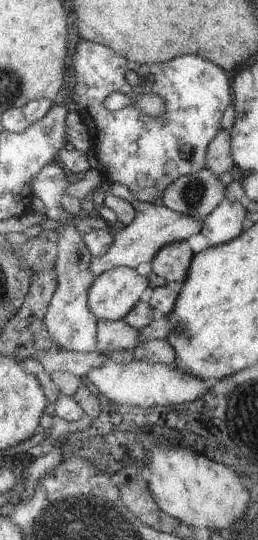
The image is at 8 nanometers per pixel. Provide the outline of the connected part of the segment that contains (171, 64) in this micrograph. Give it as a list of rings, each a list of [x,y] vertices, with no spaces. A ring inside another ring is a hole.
[[[82,40],[77,47],[77,51],[72,57],[73,71],[75,71],[75,87],[66,93],[69,99],[65,106],[68,110],[75,108],[79,110],[84,124],[91,136],[98,159],[101,176],[111,183],[117,181],[126,185],[135,199],[157,206],[163,205],[162,195],[164,189],[170,186],[178,177],[183,177],[200,169],[205,168],[206,149],[210,141],[222,129],[220,121],[223,112],[232,103],[231,75],[218,65],[213,65],[211,61],[205,61],[201,57],[193,55],[183,55],[179,59],[172,59],[168,62],[155,64],[136,64],[127,61],[112,49],[104,45]],[[135,71],[140,77],[138,85],[130,85],[127,82],[127,73]],[[113,91],[119,91],[124,95],[133,98],[137,94],[156,93],[166,101],[166,108],[159,117],[151,117],[137,109],[133,105],[128,105],[122,109],[111,111],[103,106],[103,101]],[[191,145],[192,151],[188,159],[181,159],[181,147]]]

